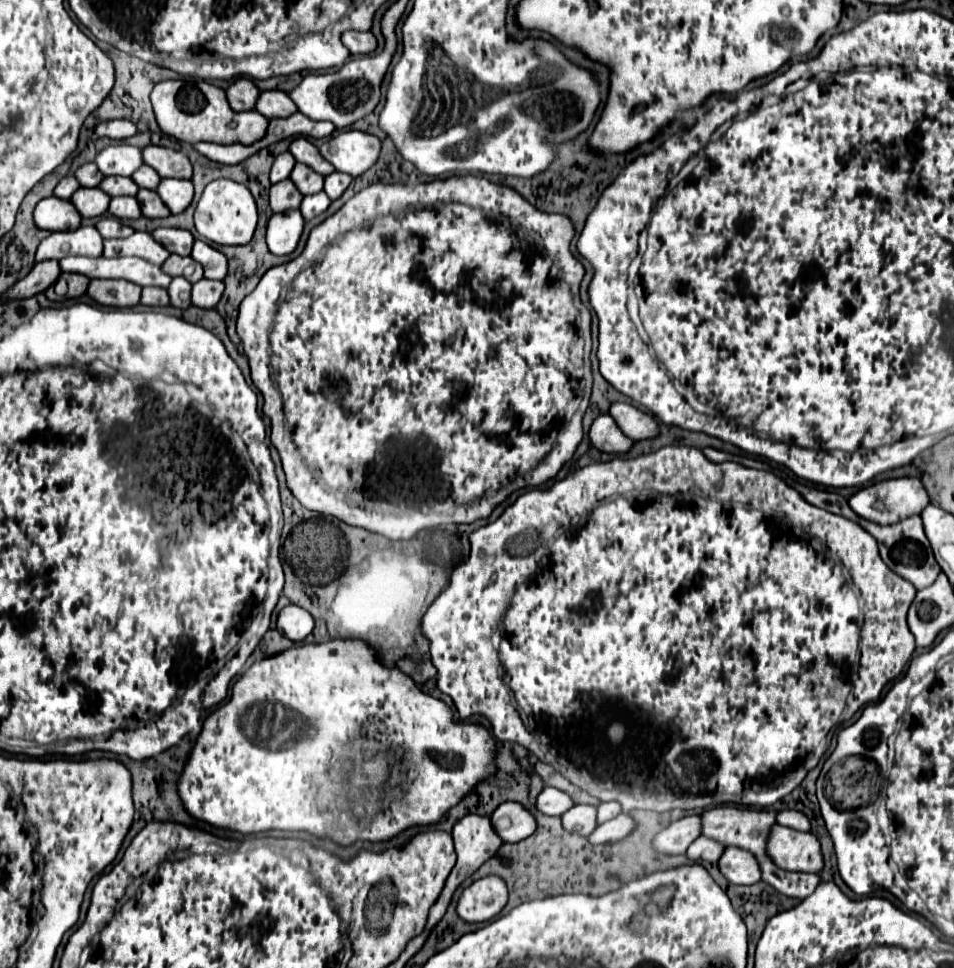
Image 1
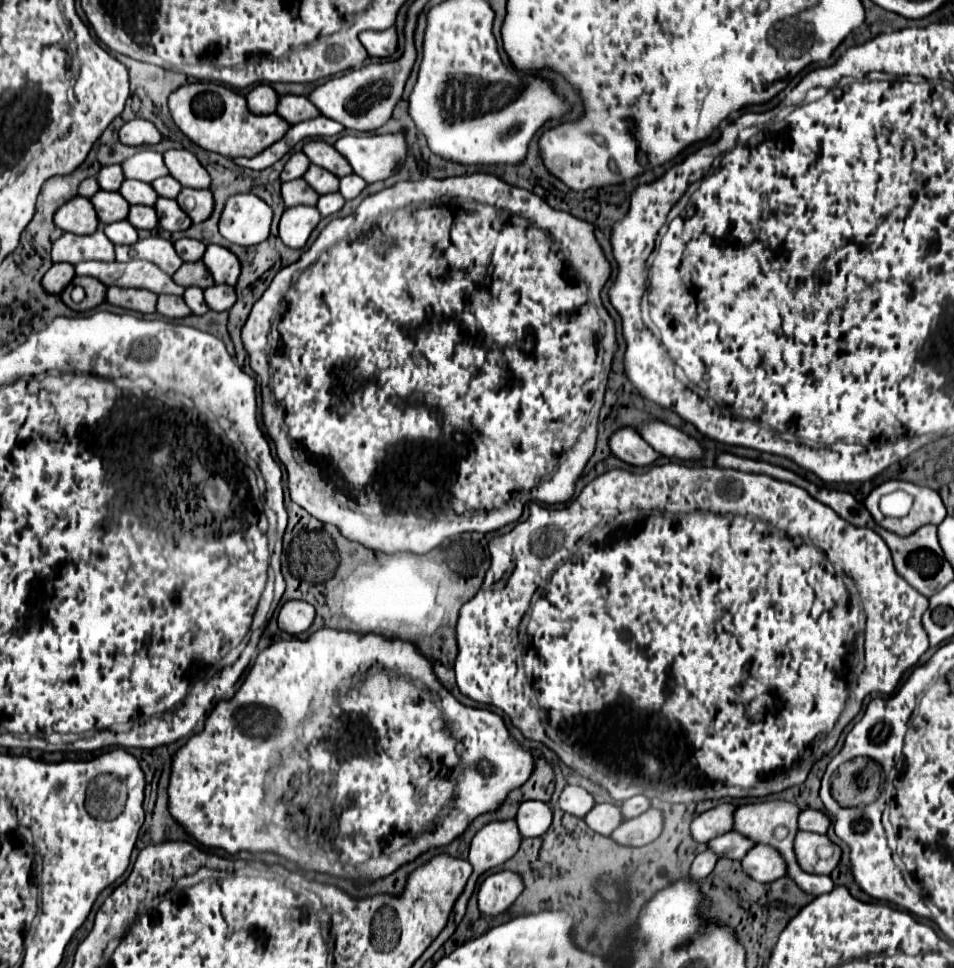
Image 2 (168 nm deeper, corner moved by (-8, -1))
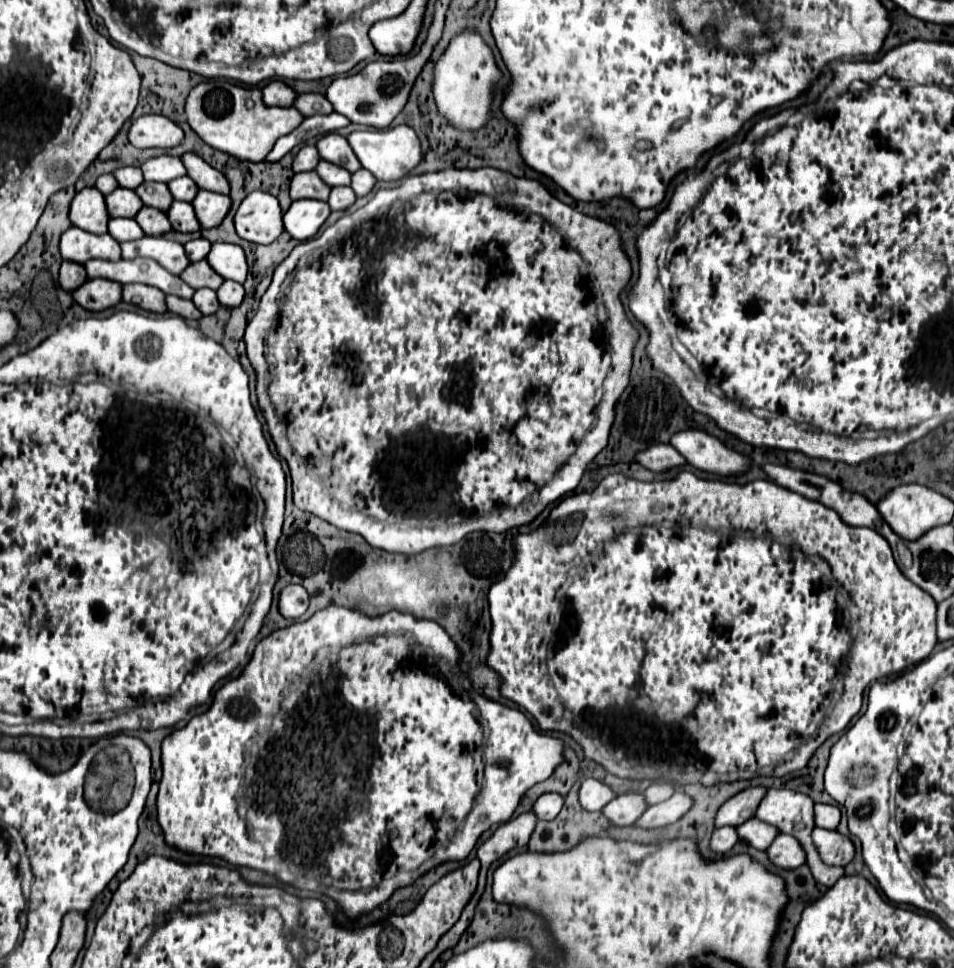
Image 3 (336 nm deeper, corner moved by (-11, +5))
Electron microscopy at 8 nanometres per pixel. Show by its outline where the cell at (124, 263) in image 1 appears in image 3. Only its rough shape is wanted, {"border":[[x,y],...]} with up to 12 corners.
{"border":[[152,258],[88,260],[88,278],[150,284],[192,298],[194,290]]}

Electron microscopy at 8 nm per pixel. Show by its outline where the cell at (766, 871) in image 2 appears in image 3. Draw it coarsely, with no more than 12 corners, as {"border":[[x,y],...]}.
{"border":[[780,834],[766,852],[782,868],[806,862],[804,848]]}

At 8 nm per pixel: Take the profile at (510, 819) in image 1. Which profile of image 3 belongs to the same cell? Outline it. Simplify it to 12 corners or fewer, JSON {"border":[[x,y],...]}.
{"border":[[556,792],[536,800],[534,812],[540,820],[554,820],[564,806]]}

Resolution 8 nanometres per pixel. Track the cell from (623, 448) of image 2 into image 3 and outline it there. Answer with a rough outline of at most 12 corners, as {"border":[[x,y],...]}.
{"border":[[670,444],[650,446],[636,456],[644,468],[666,472],[686,458]]}

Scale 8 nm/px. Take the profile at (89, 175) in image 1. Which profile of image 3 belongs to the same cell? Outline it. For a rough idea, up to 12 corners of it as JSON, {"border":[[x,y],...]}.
{"border":[[126,166],[114,172],[122,188],[136,190],[144,182],[140,168]]}

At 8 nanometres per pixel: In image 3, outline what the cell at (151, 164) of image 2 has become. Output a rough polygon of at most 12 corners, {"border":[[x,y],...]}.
{"border":[[168,154],[144,162],[144,180],[168,184],[186,176],[180,158]]}

